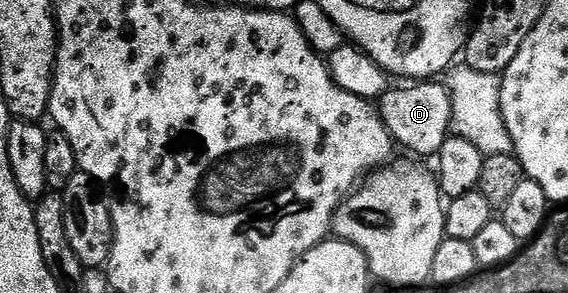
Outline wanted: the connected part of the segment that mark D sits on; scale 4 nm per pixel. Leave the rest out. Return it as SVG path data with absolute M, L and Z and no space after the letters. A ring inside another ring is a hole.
M421 81L403 85L401 89L390 88L378 100L377 109L396 144L423 157L436 156L453 129L451 94L446 84L439 81Z

